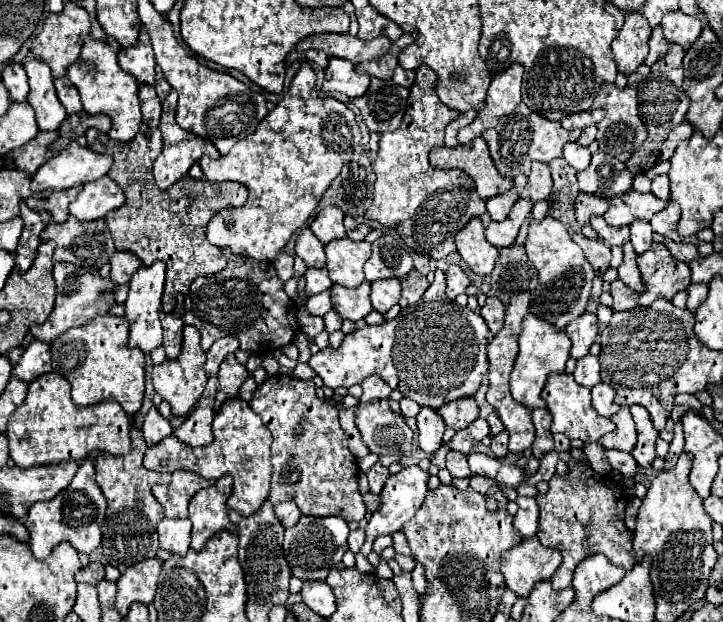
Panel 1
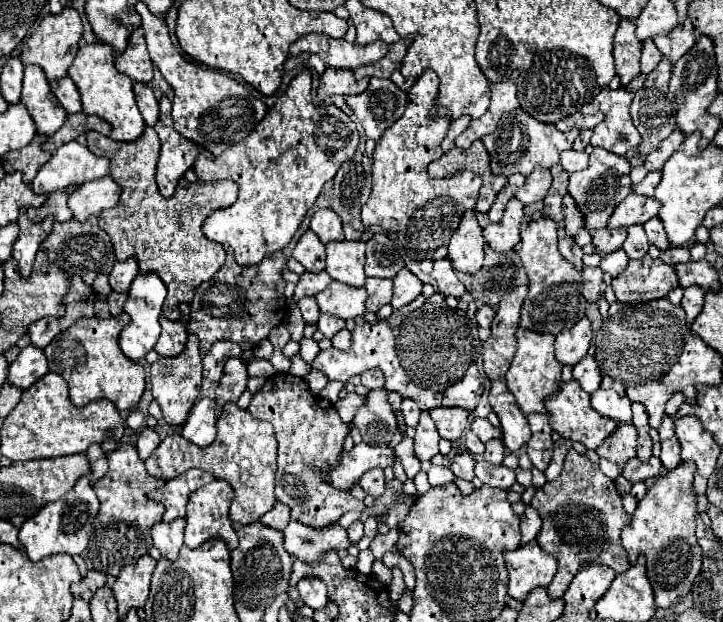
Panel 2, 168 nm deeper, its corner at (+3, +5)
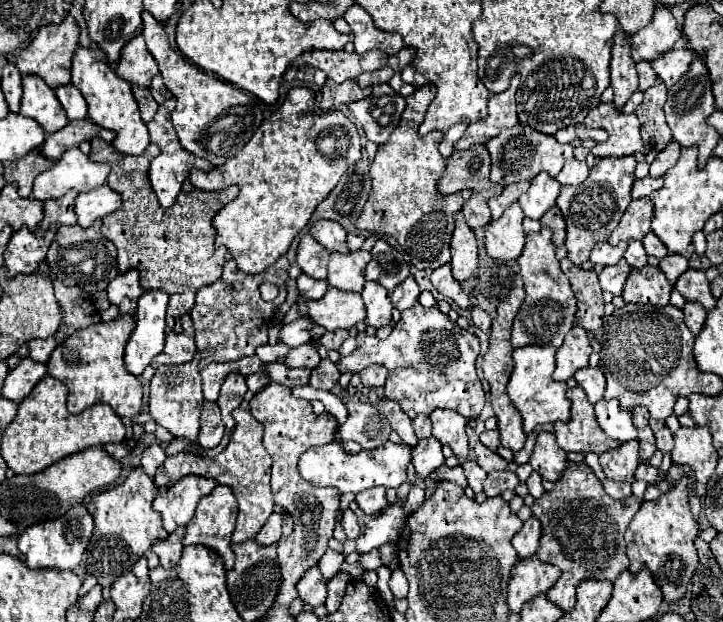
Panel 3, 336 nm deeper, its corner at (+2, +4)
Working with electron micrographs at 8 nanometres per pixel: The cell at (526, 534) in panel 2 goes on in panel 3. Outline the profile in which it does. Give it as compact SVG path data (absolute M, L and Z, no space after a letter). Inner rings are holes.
M532 516L524 522L522 530L512 538L512 544L520 558L528 558L528 556L536 554L538 540L540 540L540 520Z

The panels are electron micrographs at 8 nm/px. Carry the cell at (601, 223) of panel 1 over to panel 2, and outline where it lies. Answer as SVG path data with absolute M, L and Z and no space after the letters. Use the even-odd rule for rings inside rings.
M601 229L601 231L591 231L593 237L593 245L597 253L613 253L617 249L621 249L623 241L627 239L627 231L609 231L609 229Z

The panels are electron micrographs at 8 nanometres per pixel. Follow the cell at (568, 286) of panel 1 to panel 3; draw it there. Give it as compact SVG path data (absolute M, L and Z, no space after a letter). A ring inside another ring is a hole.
M542 228L540 232L530 232L526 236L524 252L518 258L520 272L524 278L526 300L522 302L514 326L512 326L512 346L526 346L526 344L542 344L560 348L564 336L572 330L576 320L576 296L570 288L570 280L560 270L560 262L556 260L556 246L552 242L550 228Z

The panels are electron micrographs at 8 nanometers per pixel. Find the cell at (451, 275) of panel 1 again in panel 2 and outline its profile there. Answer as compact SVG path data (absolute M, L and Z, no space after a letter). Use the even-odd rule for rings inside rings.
M439 259L433 263L433 271L431 271L431 277L437 281L437 287L439 291L445 295L445 297L461 297L465 293L465 287L463 283L459 281L453 265L449 259Z

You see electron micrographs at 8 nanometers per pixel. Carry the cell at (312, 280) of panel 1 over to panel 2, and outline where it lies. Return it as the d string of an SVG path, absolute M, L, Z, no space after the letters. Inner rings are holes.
M305 271L301 277L299 277L299 283L295 287L295 301L303 299L303 297L315 297L319 291L323 291L327 285L331 283L331 277L321 271L321 273L309 273Z

